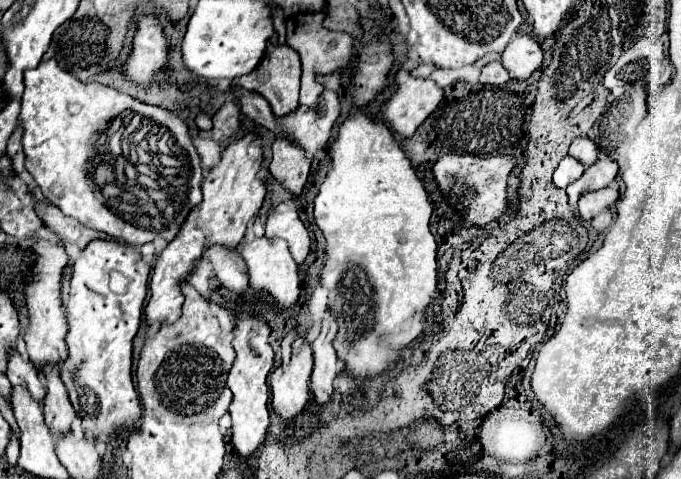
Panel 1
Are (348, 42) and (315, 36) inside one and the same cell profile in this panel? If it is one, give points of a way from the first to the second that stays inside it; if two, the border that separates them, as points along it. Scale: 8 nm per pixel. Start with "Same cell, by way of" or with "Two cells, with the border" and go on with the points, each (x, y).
Same cell, by way of (332, 35)

